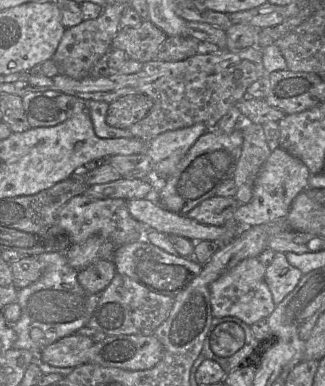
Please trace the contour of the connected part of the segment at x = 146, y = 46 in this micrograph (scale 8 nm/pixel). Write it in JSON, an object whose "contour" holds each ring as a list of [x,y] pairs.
{"contour":[[[149,20],[138,27],[121,28],[112,40],[112,48],[123,50],[128,59],[146,63],[157,59],[159,48],[168,35]]]}

